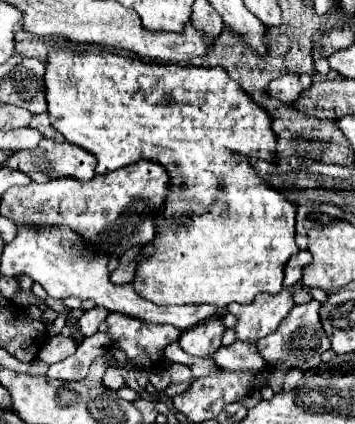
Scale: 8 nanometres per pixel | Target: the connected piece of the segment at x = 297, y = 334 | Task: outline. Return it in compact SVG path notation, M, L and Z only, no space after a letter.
M316 300L302 304L302 306L294 306L290 310L290 314L280 322L276 332L258 340L258 352L268 366L280 368L286 372L292 368L306 372L306 370L314 370L320 366L320 362L322 362L320 356L330 348L330 340L322 330L322 324L318 318L318 308L320 308L320 302L316 302Z

